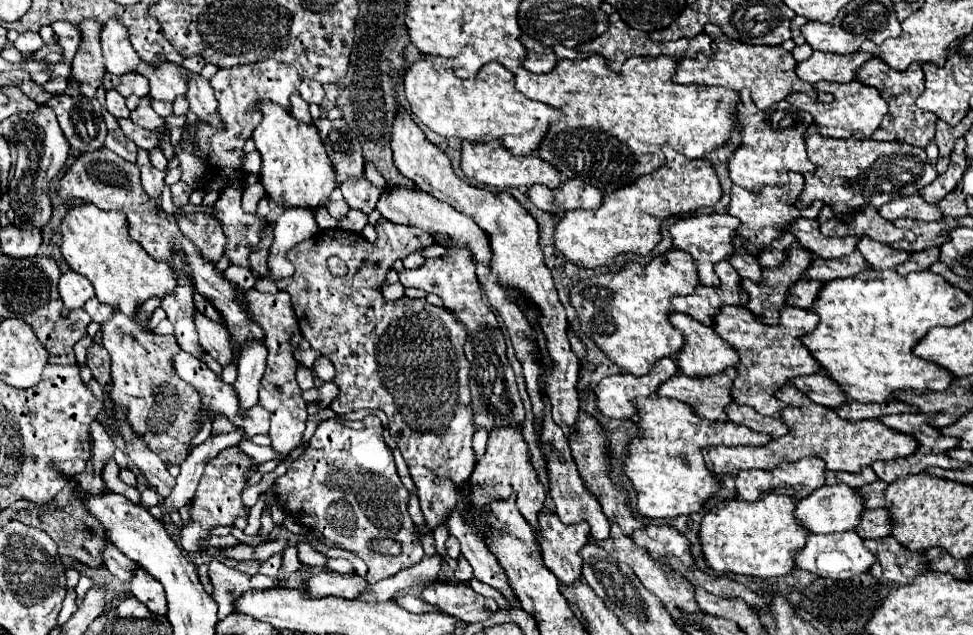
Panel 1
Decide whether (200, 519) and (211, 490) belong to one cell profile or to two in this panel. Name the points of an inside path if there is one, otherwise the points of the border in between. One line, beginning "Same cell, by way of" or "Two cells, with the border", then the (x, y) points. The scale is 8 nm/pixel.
Same cell, by way of (198, 511)

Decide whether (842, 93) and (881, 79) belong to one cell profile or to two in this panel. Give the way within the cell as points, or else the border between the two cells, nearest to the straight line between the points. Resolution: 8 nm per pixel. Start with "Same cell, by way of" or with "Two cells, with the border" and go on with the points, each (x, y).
Two cells, with the border (854, 79), (865, 86), (877, 88), (888, 106), (887, 115), (881, 120), (880, 128), (877, 128), (877, 131), (871, 138)

